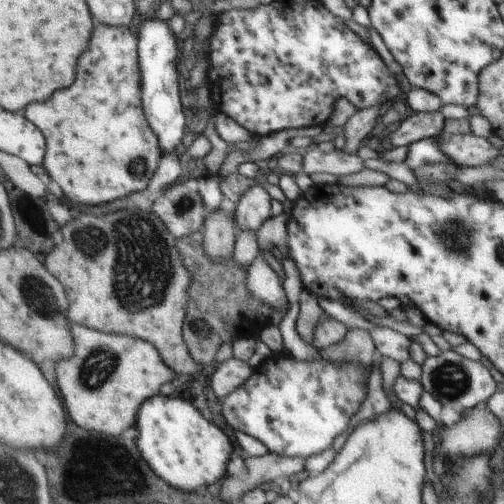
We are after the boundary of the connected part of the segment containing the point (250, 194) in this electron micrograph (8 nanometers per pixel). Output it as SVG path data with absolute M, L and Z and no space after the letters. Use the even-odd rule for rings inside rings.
M261 180L244 192L234 210L234 222L240 230L248 230L252 234L270 217L270 200L272 197L262 188Z

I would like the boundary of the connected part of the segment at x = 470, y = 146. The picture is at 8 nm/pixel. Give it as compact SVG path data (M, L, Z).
M471 132L440 136L438 146L456 166L482 166L490 164L500 155L500 151L496 150L486 138L480 138Z

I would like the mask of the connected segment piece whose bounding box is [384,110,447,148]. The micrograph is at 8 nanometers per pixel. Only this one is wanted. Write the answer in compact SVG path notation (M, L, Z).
M440 110L436 112L414 112L411 116L407 116L406 120L394 129L392 134L388 134L384 138L384 142L390 142L395 146L410 146L422 138L430 138L440 134L440 130L444 128L447 119L442 115Z

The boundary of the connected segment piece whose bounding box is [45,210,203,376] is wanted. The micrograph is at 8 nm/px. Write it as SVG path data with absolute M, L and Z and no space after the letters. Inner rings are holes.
M120 210L106 216L80 214L74 222L68 222L62 228L62 244L48 254L45 267L64 286L68 298L68 322L76 322L100 332L142 338L156 346L164 364L176 374L197 376L203 368L192 360L183 339L183 322L192 276L182 264L176 239L150 212Z

